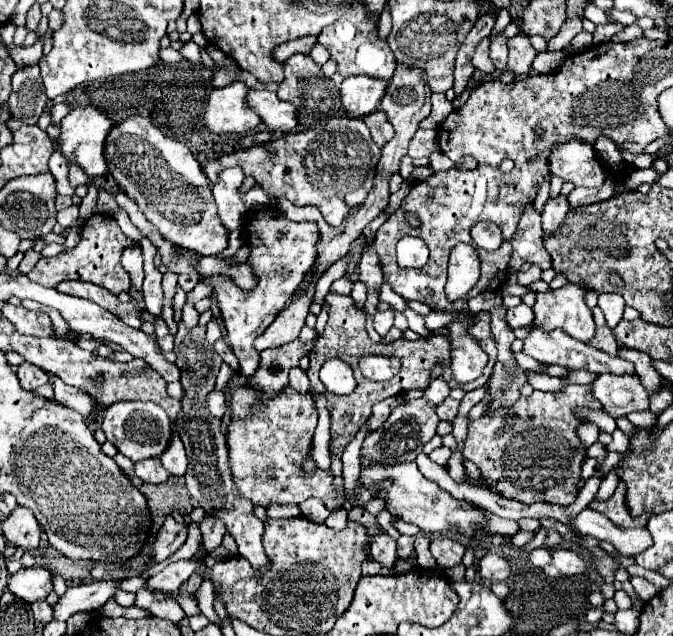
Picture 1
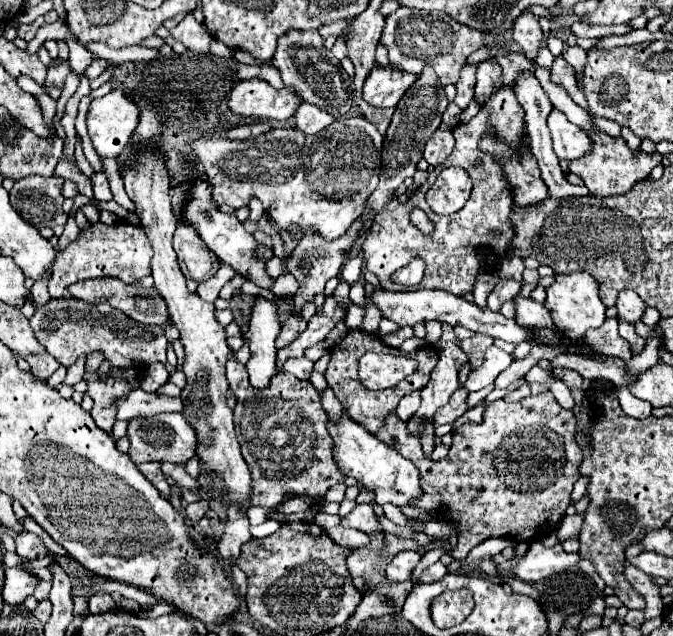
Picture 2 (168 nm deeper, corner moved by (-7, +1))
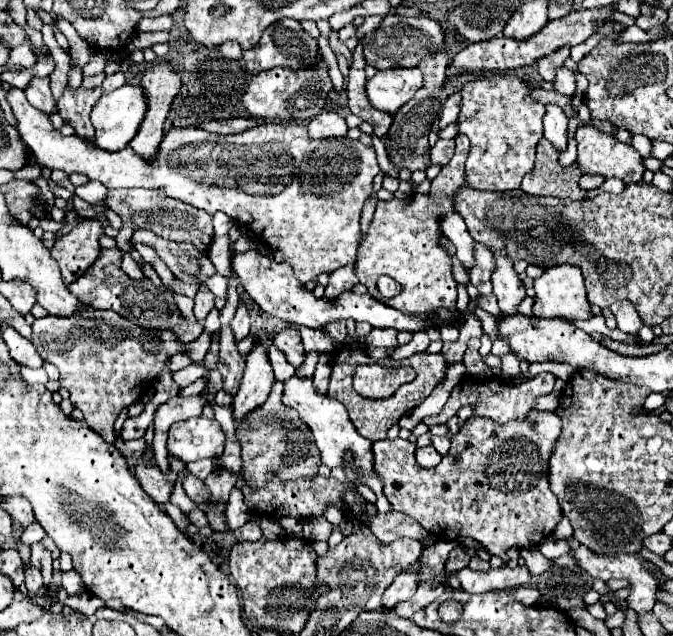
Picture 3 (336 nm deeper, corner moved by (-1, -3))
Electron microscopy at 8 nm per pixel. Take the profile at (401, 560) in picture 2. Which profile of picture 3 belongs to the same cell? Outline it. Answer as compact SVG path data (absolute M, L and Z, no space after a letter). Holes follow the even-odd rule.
M403 570L401 574L397 574L397 578L393 580L393 584L383 594L383 606L393 608L397 602L409 600L415 594L417 582L419 580L417 580L415 570Z

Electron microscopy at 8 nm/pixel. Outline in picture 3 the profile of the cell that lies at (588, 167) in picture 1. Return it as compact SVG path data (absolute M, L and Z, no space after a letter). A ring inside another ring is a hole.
M547 106L543 126L543 136L555 146L555 150L563 152L567 148L567 116L563 110L559 106Z

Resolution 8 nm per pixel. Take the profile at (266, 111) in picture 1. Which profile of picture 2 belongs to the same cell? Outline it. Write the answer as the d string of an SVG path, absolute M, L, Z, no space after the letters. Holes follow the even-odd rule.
M301 104L301 108L295 114L295 128L305 134L317 134L323 128L327 128L335 118L327 114L325 110L313 106L313 104Z

